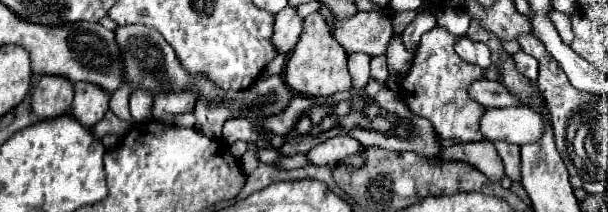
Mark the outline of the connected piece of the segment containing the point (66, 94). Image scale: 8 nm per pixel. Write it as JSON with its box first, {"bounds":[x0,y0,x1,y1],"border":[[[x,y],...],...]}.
{"bounds":[32,74,74,120],"border":[[[44,74],[32,92],[32,112],[40,120],[62,116],[70,108],[72,96],[74,84],[70,80],[64,80],[64,76]]]}

